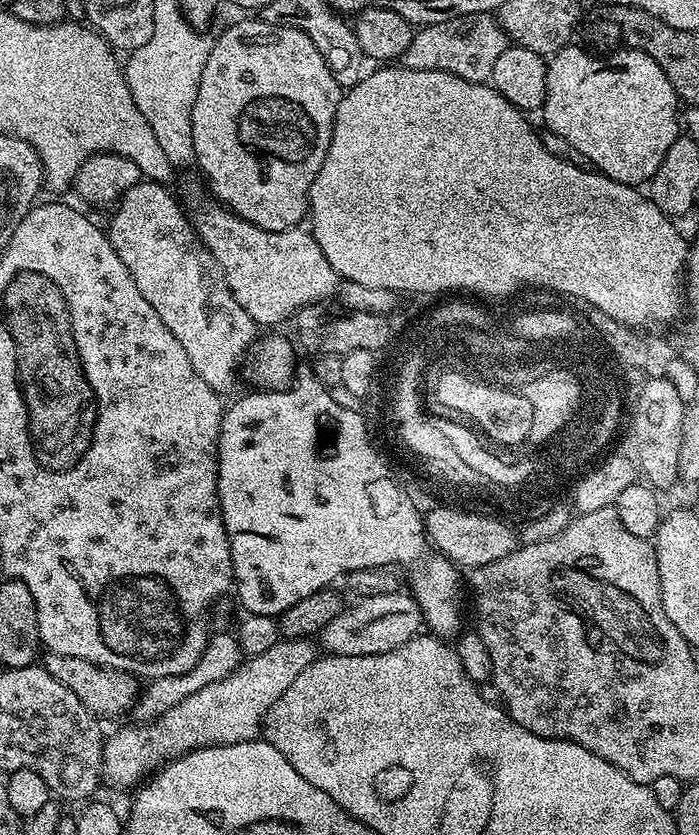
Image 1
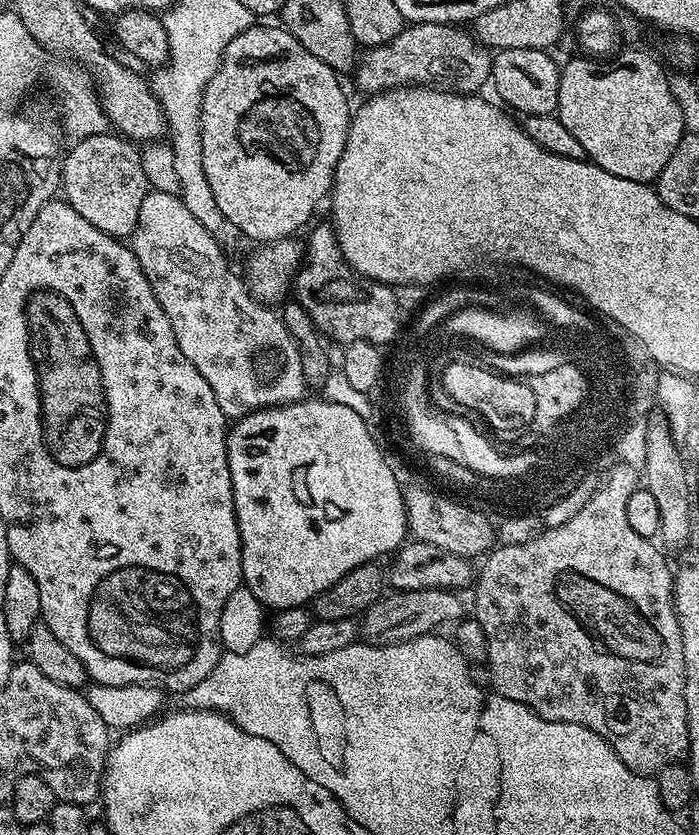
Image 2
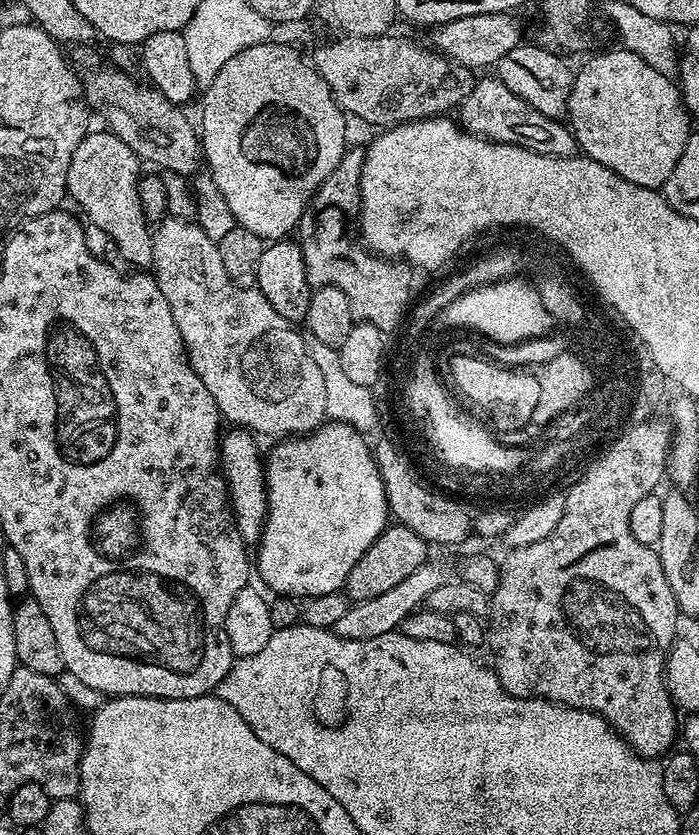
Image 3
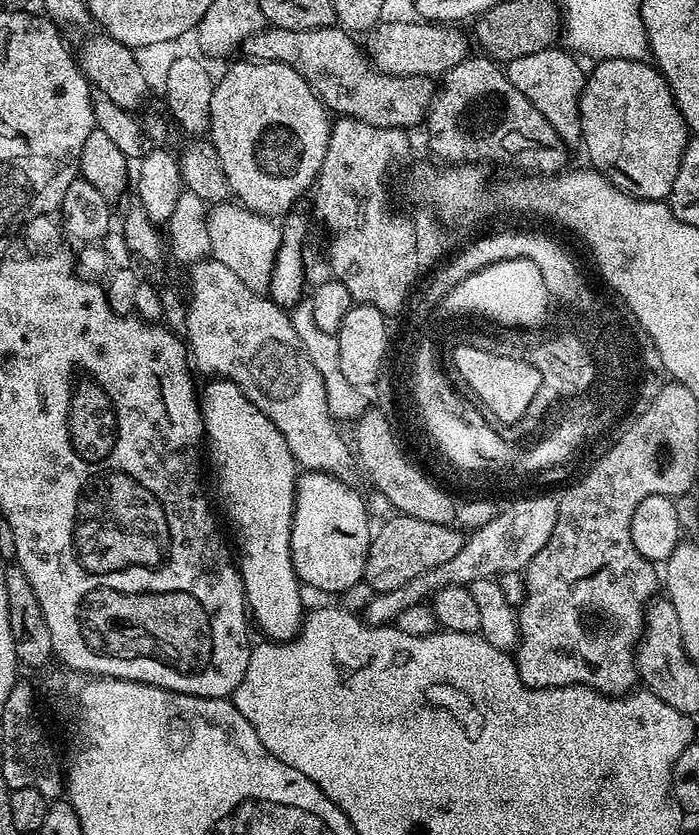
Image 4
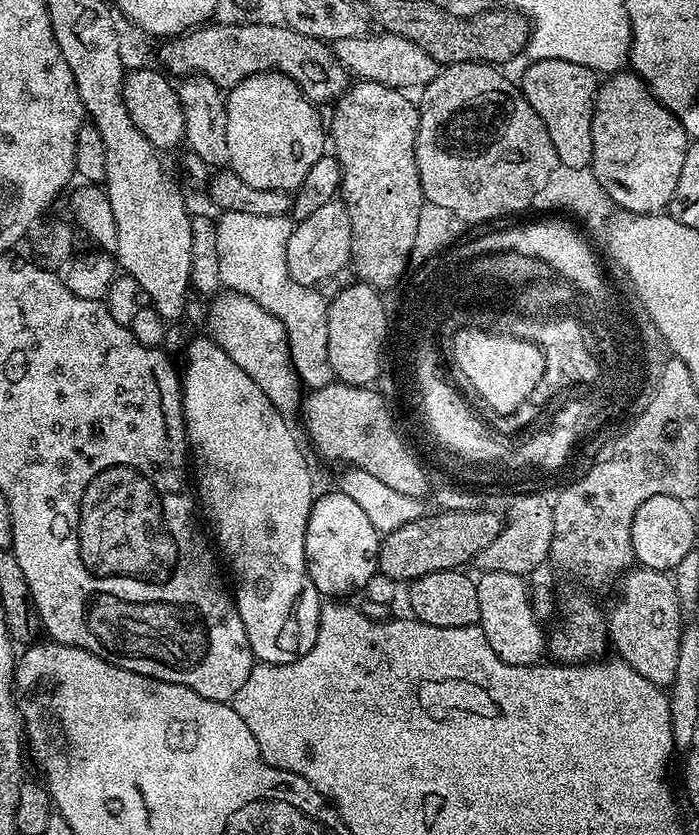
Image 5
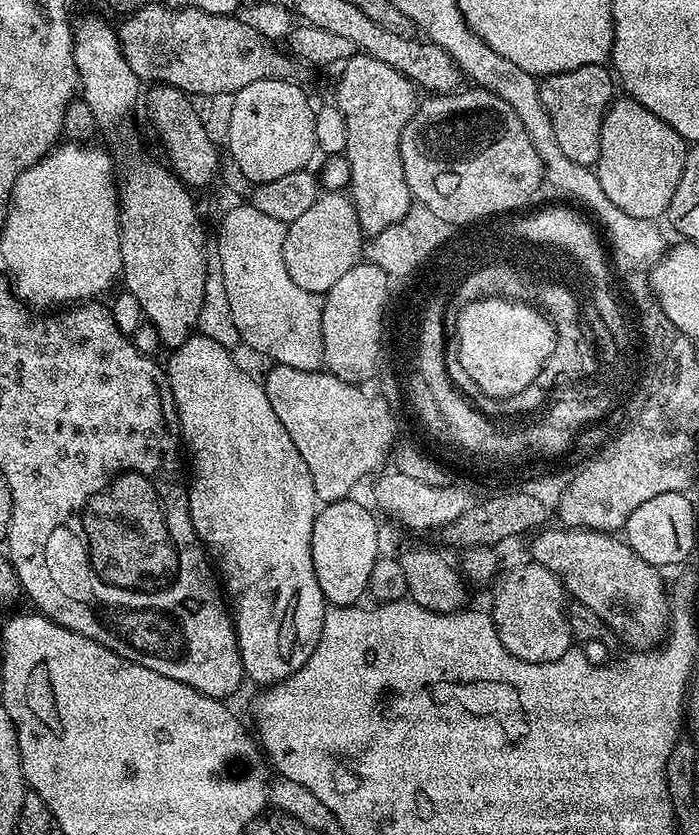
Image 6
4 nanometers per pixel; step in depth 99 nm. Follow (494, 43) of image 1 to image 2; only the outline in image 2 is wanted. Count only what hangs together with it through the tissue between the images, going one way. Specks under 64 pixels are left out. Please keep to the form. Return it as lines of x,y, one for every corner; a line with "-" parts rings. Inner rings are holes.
409,23
400,31
398,38
386,42
382,46
367,49
359,57
354,69
356,84
364,94
389,92
392,88
409,86
431,86
450,92
476,94
481,91
483,84
487,85
492,79
493,53
485,48
467,27
455,24
413,24

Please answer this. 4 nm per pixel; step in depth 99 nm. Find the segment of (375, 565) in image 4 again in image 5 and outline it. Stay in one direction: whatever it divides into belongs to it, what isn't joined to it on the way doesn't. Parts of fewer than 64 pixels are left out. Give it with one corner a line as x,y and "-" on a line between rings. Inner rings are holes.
491,507
486,510
447,510
437,511
437,516
425,514
414,522
406,522
406,526
398,526
398,530
387,533
380,541
380,554
378,557
378,571
386,574
390,579
397,582
411,582
422,578
426,574
434,574
438,570
460,570
477,559
494,538
504,529
505,517
500,516

